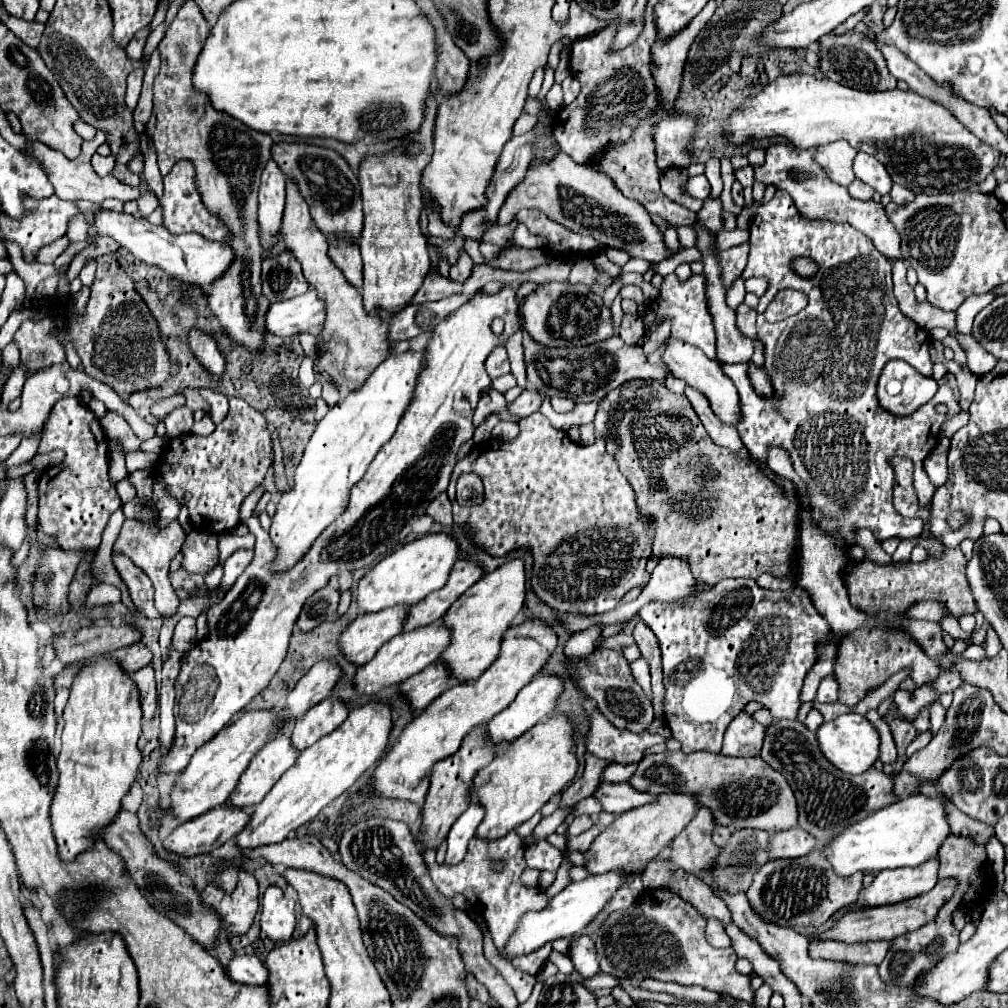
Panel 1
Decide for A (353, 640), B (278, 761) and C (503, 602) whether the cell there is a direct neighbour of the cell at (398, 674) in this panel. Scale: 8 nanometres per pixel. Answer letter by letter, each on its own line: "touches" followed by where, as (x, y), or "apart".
A: touches (381, 647)
B: apart
C: touches (451, 636)

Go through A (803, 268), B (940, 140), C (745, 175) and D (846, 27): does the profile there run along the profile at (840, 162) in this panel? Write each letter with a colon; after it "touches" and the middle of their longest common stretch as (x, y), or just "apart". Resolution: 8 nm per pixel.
A: apart
B: touches (838, 140)
C: apart
D: apart

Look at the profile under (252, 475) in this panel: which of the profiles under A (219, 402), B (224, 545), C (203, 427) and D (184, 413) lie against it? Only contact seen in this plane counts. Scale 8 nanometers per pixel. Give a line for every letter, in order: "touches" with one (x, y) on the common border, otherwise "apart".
A: touches (226, 413)
B: touches (225, 533)
C: touches (202, 435)
D: touches (178, 437)

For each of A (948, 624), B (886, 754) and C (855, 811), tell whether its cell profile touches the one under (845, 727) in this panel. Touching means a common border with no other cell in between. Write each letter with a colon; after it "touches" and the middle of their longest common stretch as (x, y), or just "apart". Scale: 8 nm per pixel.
A: apart
B: touches (877, 731)
C: touches (833, 763)

